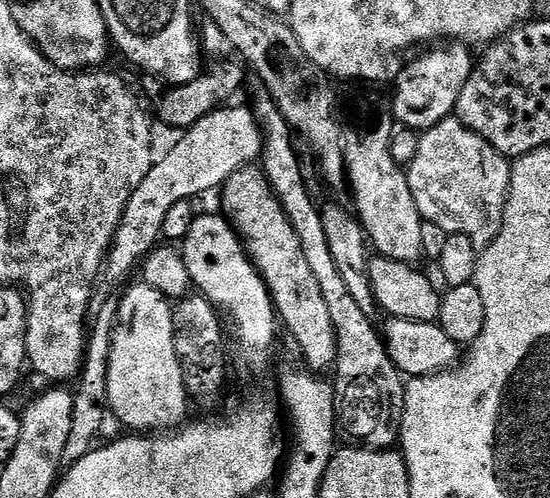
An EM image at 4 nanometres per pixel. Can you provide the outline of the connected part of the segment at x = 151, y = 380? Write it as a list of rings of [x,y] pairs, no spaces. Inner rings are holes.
[[[138,282],[135,288],[120,296],[108,362],[107,402],[113,418],[115,416],[126,430],[161,434],[177,429],[187,419],[188,395],[176,354],[174,311],[167,296],[149,288],[145,282]]]

